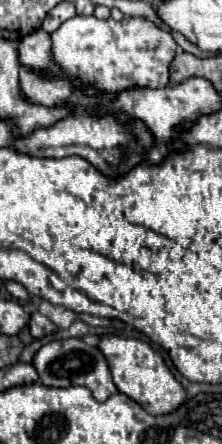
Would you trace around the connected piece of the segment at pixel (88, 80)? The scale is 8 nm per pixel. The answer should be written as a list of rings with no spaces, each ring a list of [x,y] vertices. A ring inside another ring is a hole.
[[[73,16],[51,32],[51,58],[81,84],[99,90],[119,92],[127,88],[165,88],[169,84],[169,64],[177,52],[171,34],[145,18],[123,22],[99,20],[95,16]]]

